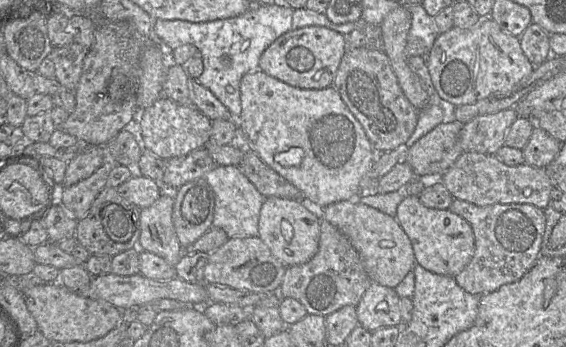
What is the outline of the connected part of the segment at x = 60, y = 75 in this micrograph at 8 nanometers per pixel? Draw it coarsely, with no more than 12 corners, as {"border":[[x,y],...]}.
{"border":[[77,42],[48,55],[55,79],[75,91],[89,49]]}

